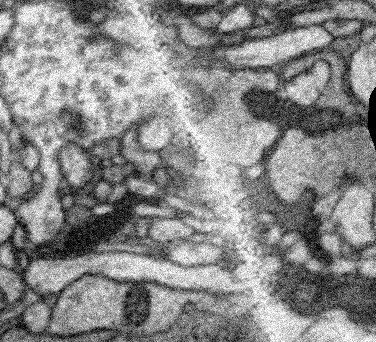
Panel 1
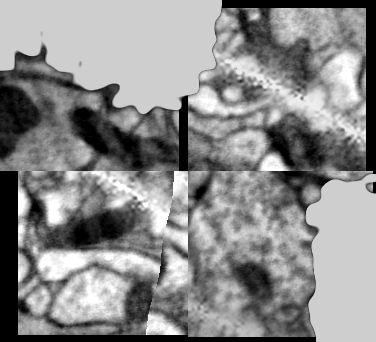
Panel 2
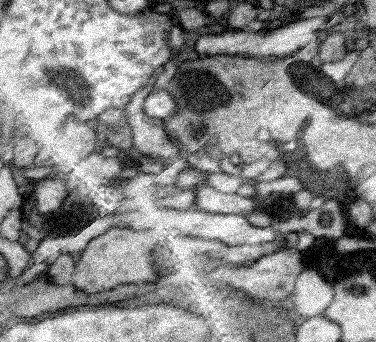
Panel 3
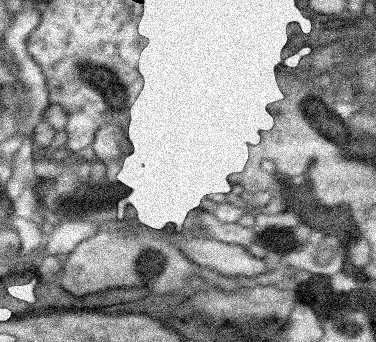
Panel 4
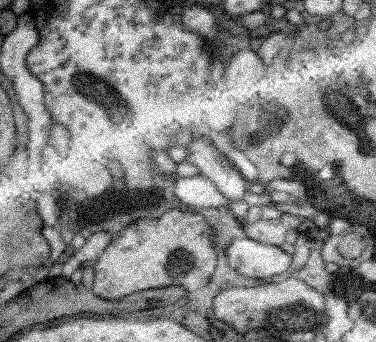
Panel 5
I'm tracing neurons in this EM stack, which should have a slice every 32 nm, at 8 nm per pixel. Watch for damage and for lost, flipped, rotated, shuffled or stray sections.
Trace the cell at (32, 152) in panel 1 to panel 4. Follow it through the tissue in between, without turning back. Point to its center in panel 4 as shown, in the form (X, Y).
(56, 115)

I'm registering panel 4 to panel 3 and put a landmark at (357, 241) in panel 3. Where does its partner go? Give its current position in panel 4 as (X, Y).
(352, 281)

